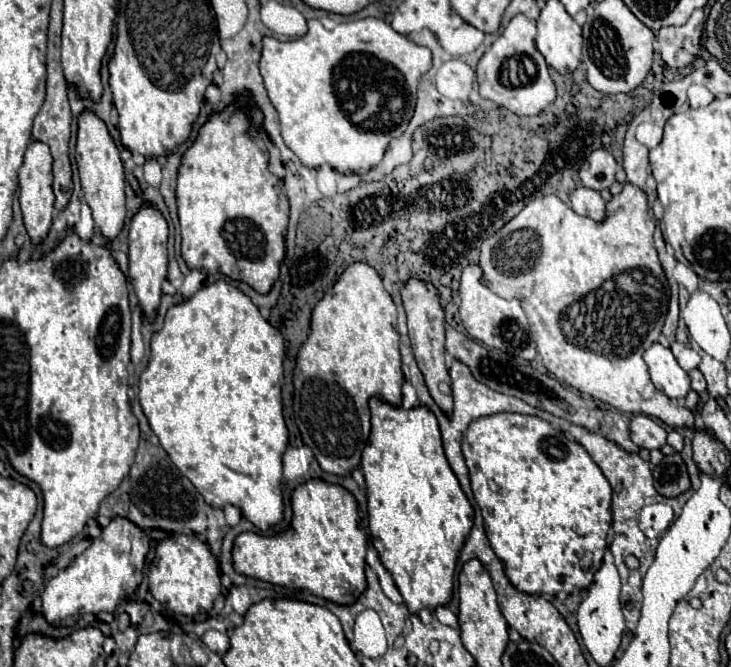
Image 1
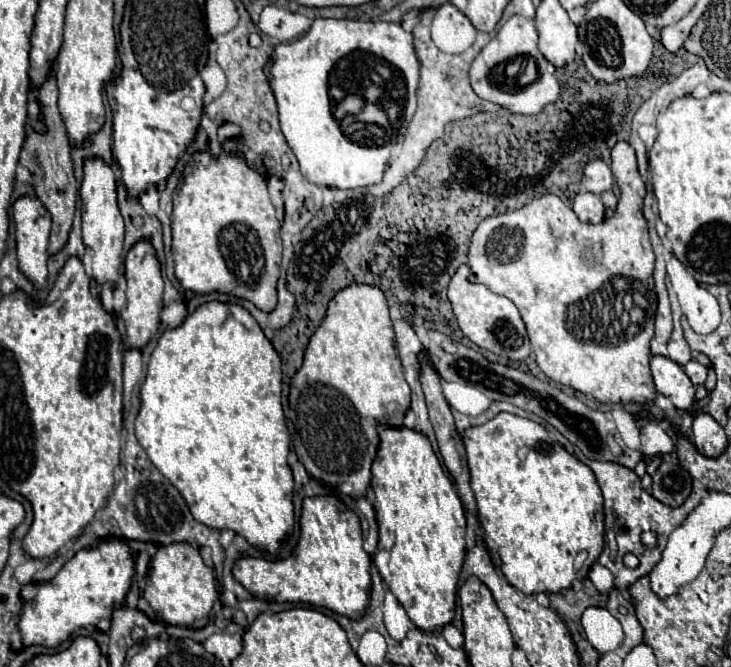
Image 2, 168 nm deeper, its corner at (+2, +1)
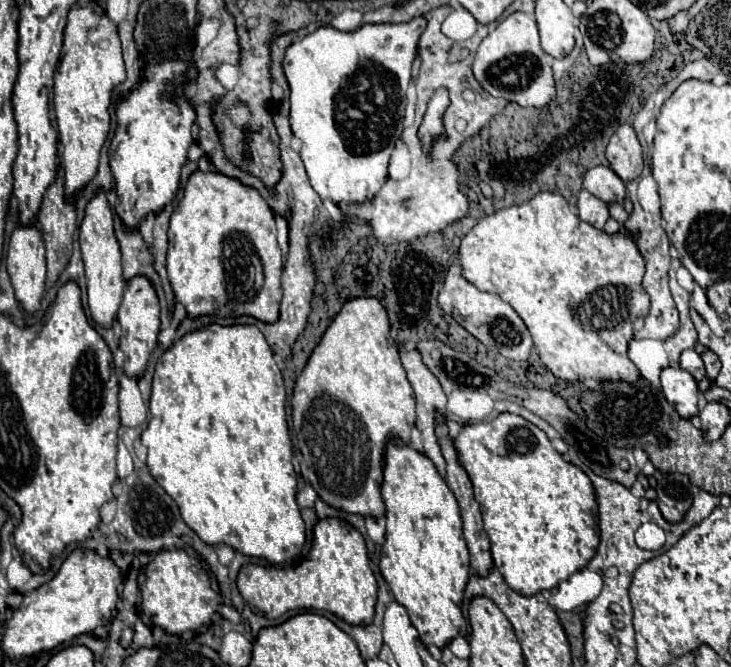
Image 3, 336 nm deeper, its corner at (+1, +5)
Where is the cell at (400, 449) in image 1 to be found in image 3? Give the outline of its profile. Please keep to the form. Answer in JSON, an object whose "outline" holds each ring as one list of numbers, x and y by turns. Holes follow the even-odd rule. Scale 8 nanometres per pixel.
{"outline":[[392,438,386,446,384,482,380,490,386,504,386,542,382,544,380,552,380,572,390,586,394,600,408,610,410,620,420,634,420,640,426,646,436,644,438,648,442,648,452,638,466,636,466,622,460,606,464,598,464,586,470,576,470,556,466,540,462,536,462,516,458,510,458,502,446,480,438,474,434,462,400,438]]}

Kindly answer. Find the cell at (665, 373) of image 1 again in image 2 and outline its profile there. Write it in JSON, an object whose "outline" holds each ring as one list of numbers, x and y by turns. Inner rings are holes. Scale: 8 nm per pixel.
{"outline":[[665,356,651,358,651,374,657,392,667,396,677,410,691,410,695,400,695,386,679,364]]}

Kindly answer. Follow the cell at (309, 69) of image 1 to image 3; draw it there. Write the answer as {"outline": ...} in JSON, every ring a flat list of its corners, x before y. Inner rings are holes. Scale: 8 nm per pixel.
{"outline":[[424,18,402,24,364,24,352,32,340,32,332,26,320,26,312,34,286,48,282,70,290,86,290,128,302,142,300,158,306,166,312,188,322,196,338,202,364,202,378,194,388,178,388,160,402,136,406,110,406,90,412,78,412,62,416,44,426,26],[350,108,358,108,364,120,348,116]]}

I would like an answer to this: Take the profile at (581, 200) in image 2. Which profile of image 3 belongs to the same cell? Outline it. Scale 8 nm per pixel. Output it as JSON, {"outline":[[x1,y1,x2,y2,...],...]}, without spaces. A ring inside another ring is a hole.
{"outline":[[582,190,578,194,578,216,584,222,590,222,592,226,596,226,596,228,602,230,610,214,608,214,606,202,602,202,600,198,592,196,588,190]]}

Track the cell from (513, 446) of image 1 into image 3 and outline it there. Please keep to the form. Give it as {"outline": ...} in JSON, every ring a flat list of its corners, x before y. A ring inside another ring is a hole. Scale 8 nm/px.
{"outline":[[504,412,504,414,498,414,494,420,490,422,476,422,476,424,466,424,462,428,462,432,456,436,454,440,454,446,458,450,458,456,460,456,460,462,462,466,466,468,470,480,472,480,472,486,474,486,474,498,476,502,480,504,482,508,482,518,484,518,484,530,488,532,490,536,490,542,492,542,492,558,494,558,494,566,500,570,500,574,504,576,504,580,508,582,508,586,516,592,520,592,522,596,534,596,542,590,554,590,560,582,564,582,566,578,570,578,572,574,576,574,578,570,582,570,590,560,592,556,596,554,598,550,598,502,596,502,596,490,590,482,590,478,574,464,566,462,550,444,548,436,538,428,534,426,532,422,524,420,522,416,518,414,510,414,510,412]]}

